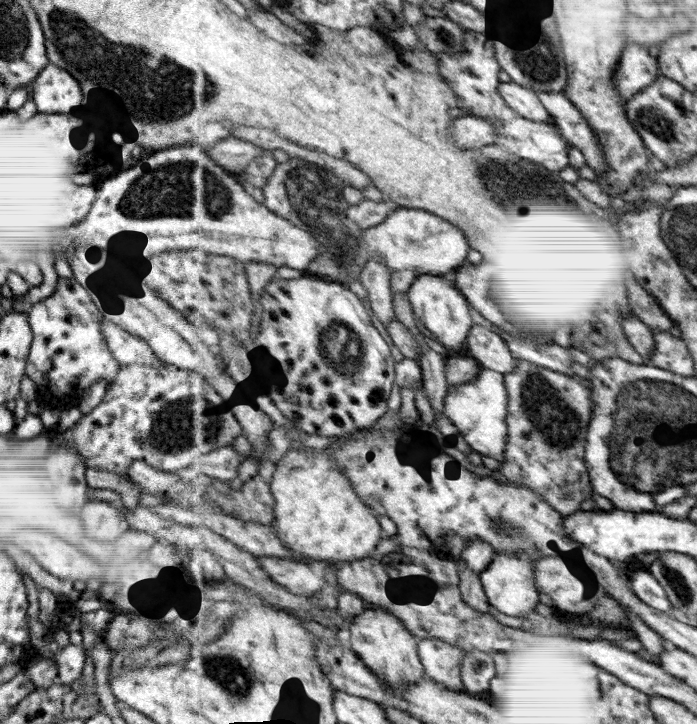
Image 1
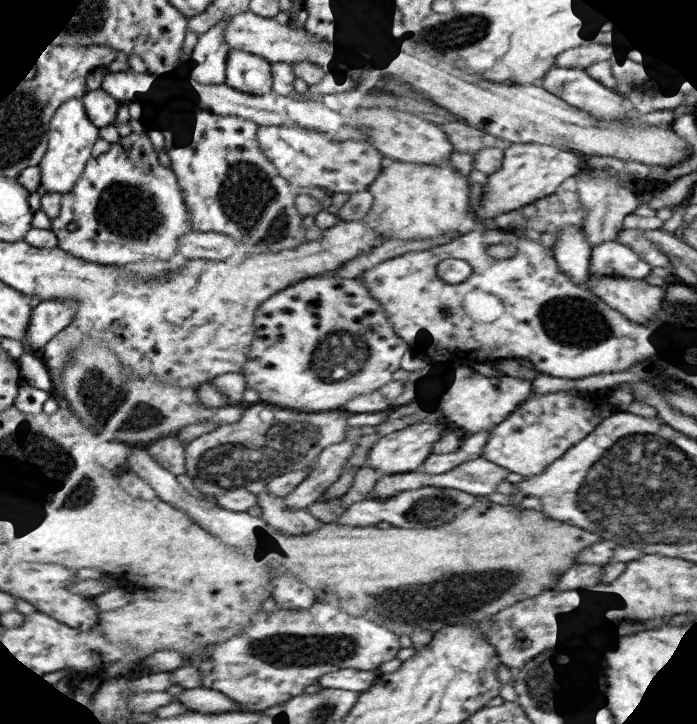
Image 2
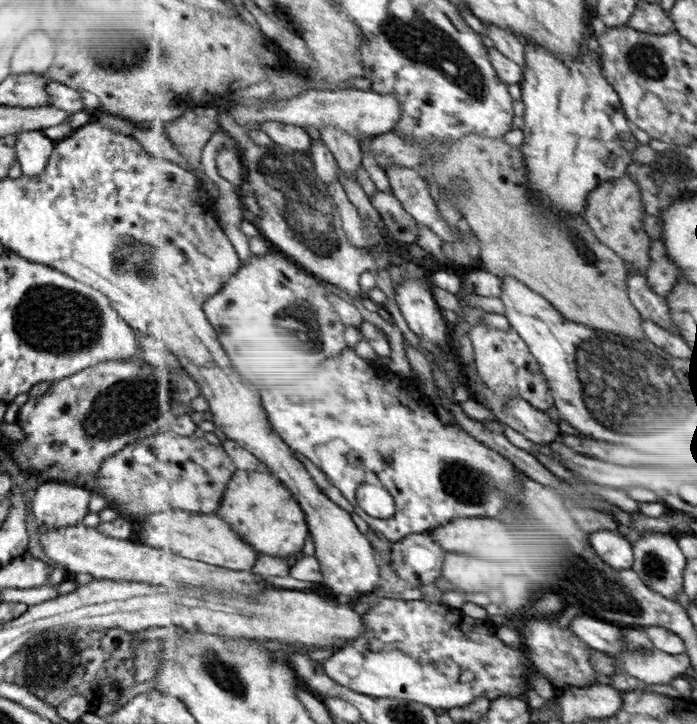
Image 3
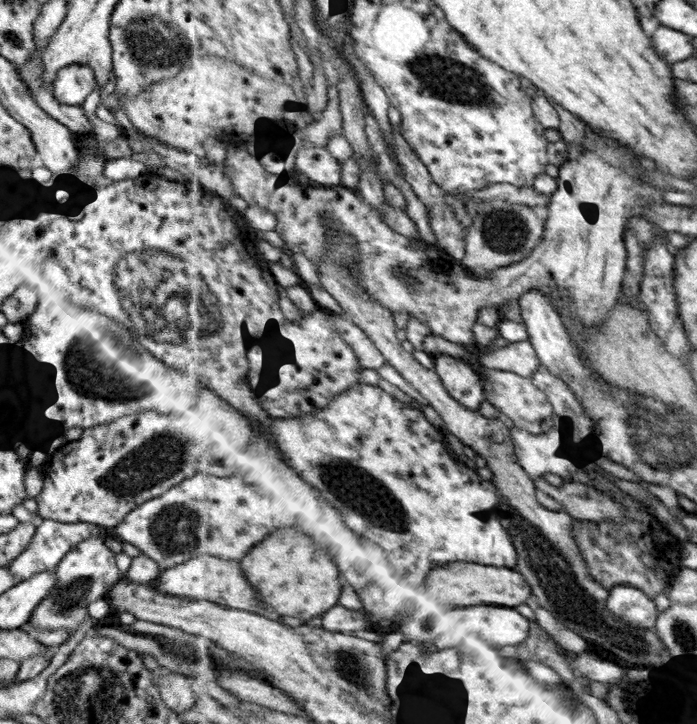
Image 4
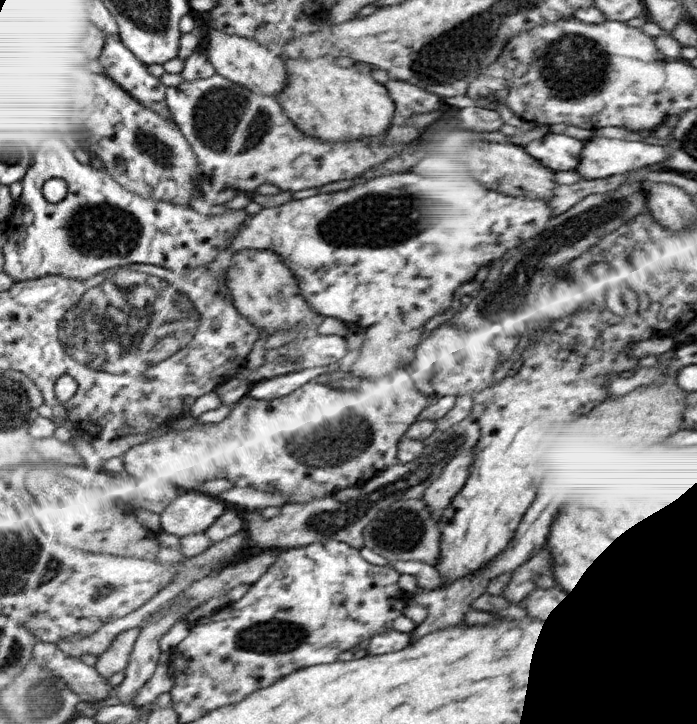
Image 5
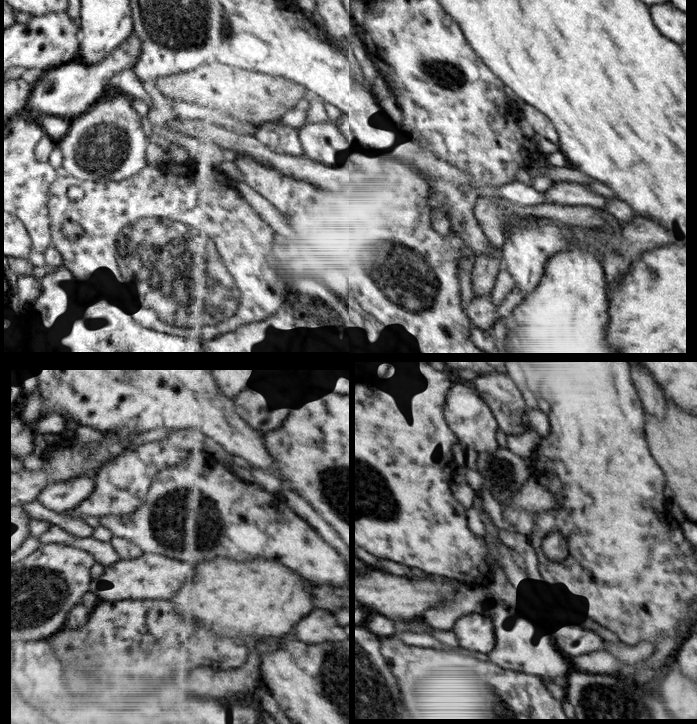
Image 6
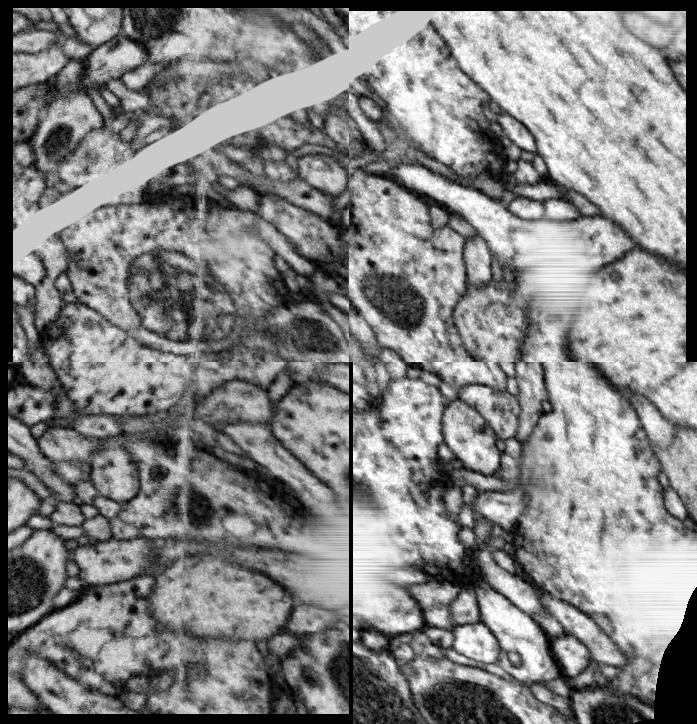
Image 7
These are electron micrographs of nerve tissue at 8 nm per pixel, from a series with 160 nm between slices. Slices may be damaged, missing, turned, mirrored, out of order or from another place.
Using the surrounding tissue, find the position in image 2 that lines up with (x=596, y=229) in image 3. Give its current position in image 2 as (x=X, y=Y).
(x=527, y=600)

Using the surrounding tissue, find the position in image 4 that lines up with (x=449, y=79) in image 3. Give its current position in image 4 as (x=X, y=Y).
(x=487, y=122)

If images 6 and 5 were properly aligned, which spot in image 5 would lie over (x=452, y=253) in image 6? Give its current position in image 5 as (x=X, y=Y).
(x=367, y=483)

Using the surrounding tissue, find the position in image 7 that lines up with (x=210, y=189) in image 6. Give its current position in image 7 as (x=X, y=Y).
(x=208, y=213)

